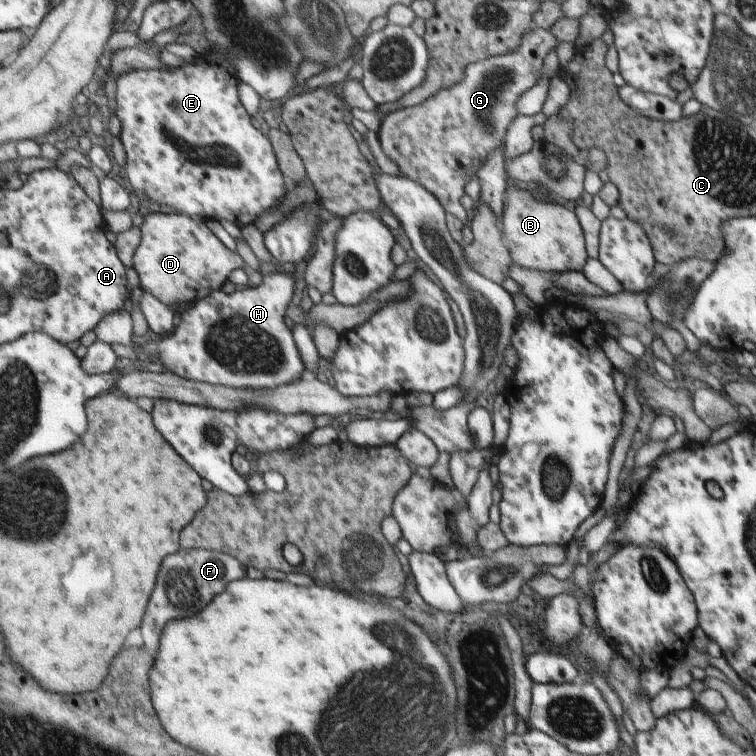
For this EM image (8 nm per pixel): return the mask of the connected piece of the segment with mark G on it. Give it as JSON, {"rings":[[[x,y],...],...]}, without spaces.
{"rings":[[[532,28],[526,32],[519,48],[506,55],[494,55],[478,62],[472,62],[467,65],[464,70],[464,78],[460,82],[450,88],[442,88],[424,100],[422,104],[392,110],[385,115],[377,132],[378,142],[384,154],[398,164],[400,175],[404,178],[410,177],[410,180],[414,180],[416,184],[421,184],[432,193],[434,198],[438,199],[446,213],[467,223],[470,214],[460,204],[461,197],[466,194],[464,192],[466,184],[478,174],[478,168],[488,160],[488,154],[504,146],[510,122],[516,116],[520,116],[516,108],[517,101],[530,86],[538,84],[542,76],[540,74],[542,60],[557,46],[556,37],[550,32],[550,29]]]}

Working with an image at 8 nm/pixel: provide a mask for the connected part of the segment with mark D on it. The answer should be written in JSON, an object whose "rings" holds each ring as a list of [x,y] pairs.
{"rings":[[[153,213],[149,214],[145,218],[145,223],[142,225],[144,230],[144,240],[136,253],[135,267],[142,279],[142,289],[145,292],[150,292],[152,296],[155,296],[168,304],[168,306],[174,306],[176,312],[183,313],[188,308],[184,308],[184,304],[195,304],[199,300],[206,298],[211,294],[212,290],[222,289],[222,284],[226,282],[228,274],[236,268],[244,268],[246,265],[242,256],[238,254],[238,251],[228,250],[210,230],[204,222],[200,220],[194,220],[191,216],[181,214],[161,214]]]}

